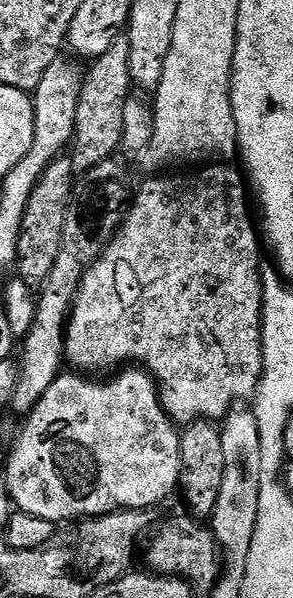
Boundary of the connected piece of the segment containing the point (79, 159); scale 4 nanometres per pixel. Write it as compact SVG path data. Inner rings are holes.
M122 37L107 49L107 53L103 53L103 57L92 60L90 67L93 68L84 72L81 91L75 96L71 144L71 160L78 172L84 173L100 163L108 163L118 154L123 137L123 107L134 86L128 61L129 40Z

